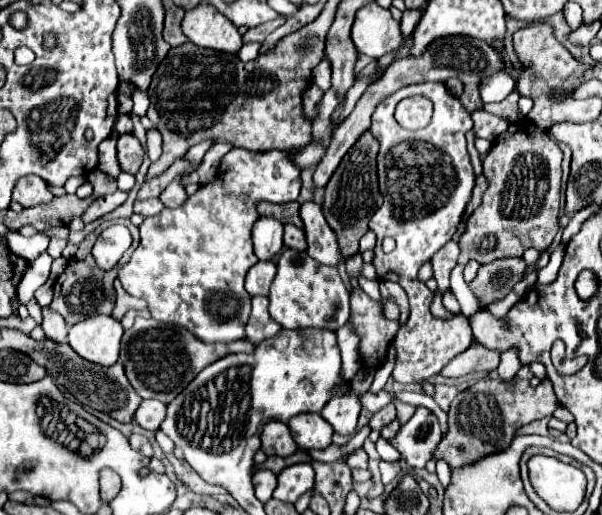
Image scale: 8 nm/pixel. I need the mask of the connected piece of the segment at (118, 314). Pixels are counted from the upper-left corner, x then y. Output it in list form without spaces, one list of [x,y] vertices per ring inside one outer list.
[[[115,281],[115,291],[117,291],[117,301],[115,301],[115,309],[113,309],[111,315],[113,315],[117,321],[121,321],[123,315],[125,315],[129,309],[145,309],[145,307],[147,307],[147,305],[143,303],[143,299],[131,297],[131,295],[121,287],[119,281]]]

